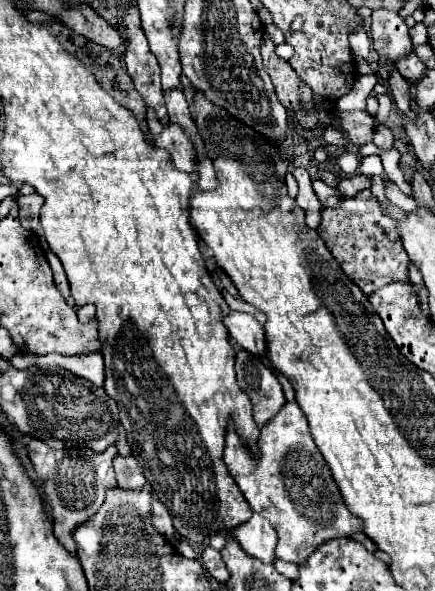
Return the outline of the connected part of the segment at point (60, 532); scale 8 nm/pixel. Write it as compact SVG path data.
M40 439L28 443L30 461L42 481L42 493L46 503L52 507L54 535L56 539L66 539L72 531L90 519L106 499L108 489L116 489L116 477L112 461L118 455L116 447L106 449L104 453L92 453L90 449L52 449Z

